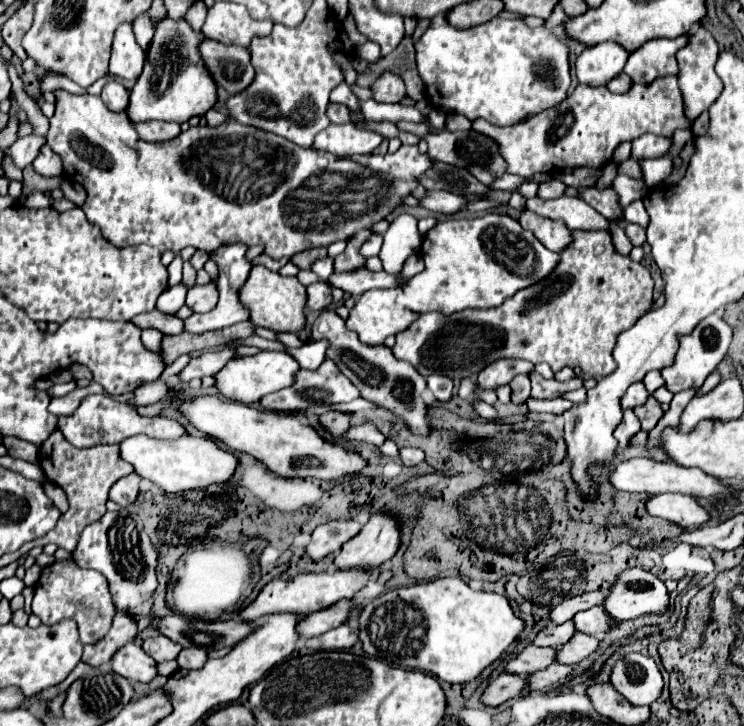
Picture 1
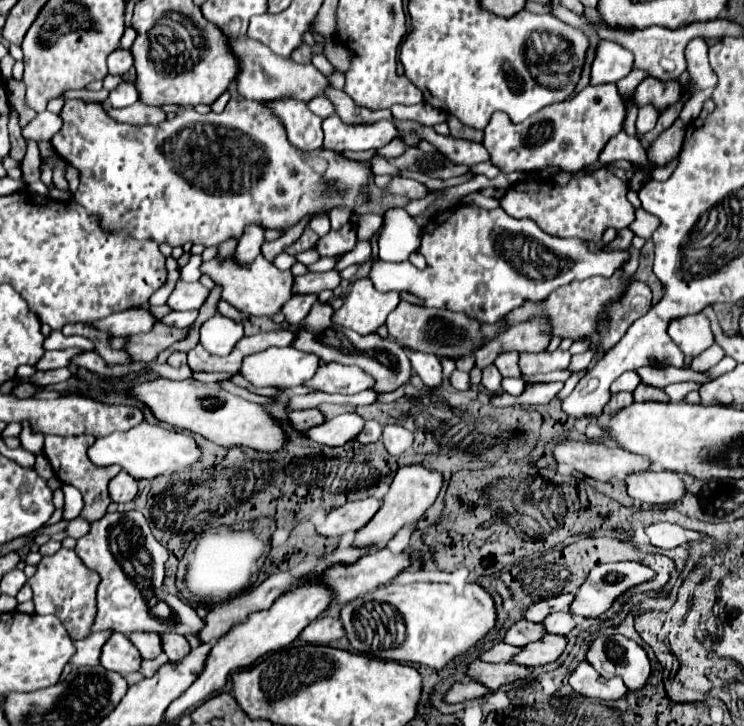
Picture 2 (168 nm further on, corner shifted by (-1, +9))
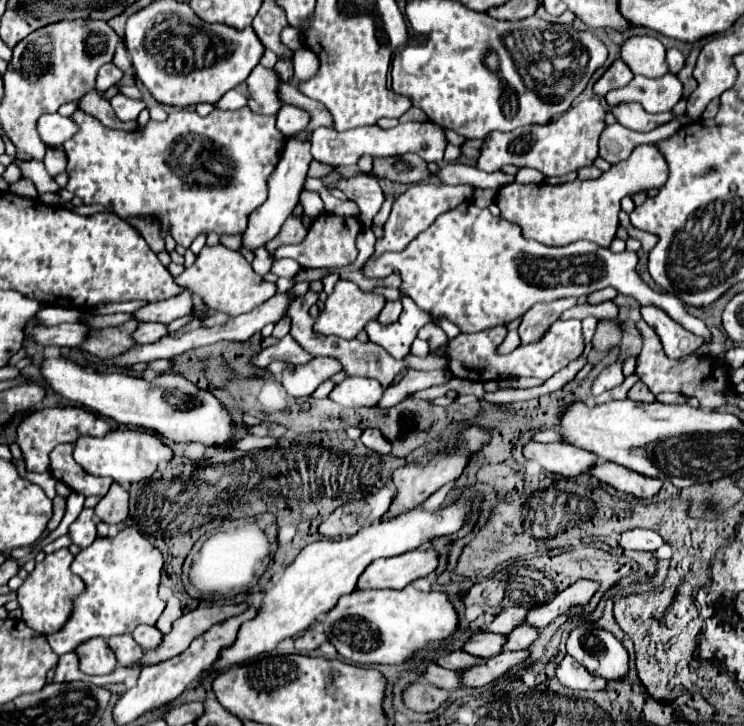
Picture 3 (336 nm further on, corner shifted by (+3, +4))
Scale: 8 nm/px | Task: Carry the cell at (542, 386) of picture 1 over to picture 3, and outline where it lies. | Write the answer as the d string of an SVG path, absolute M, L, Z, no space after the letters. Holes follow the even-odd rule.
M559 320L549 328L549 332L537 344L521 344L507 356L495 354L495 348L503 342L507 334L505 326L487 328L475 334L459 334L457 338L449 340L447 348L447 366L453 376L467 378L467 380L505 380L513 376L535 376L541 380L551 378L555 372L565 368L571 360L581 356L583 352L583 334L581 334L581 320Z

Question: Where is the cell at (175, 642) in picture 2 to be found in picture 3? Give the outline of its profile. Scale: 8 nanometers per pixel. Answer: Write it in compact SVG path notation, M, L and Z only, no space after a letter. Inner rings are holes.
M137 626L133 632L133 638L145 648L145 650L155 650L163 642L163 634L157 628L149 626Z

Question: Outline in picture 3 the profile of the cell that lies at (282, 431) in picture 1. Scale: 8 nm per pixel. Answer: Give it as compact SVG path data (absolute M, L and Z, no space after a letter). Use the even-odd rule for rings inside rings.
M65 356L47 358L43 362L43 376L59 396L121 424L139 426L161 434L173 442L203 442L205 446L223 446L233 438L237 428L231 412L221 400L183 376L157 376L153 380L145 380L127 372L87 372L83 366Z

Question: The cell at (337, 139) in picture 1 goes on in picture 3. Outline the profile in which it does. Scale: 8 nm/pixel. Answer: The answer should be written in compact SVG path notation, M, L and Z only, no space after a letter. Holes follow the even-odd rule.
M405 122L391 130L383 130L377 124L373 124L373 126L359 126L347 132L337 132L333 128L321 126L311 136L311 154L315 160L329 166L351 166L351 164L357 164L357 160L365 154L373 158L389 158L389 156L401 156L407 152L419 154L425 162L441 162L445 144L447 140L445 140L443 128L433 122Z

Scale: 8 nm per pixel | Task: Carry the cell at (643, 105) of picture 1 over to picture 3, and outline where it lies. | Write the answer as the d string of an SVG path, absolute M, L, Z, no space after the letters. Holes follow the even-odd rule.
M591 98L569 108L563 116L559 116L559 120L547 124L527 124L505 134L489 132L479 154L479 170L495 172L505 164L513 164L517 168L535 168L545 176L565 176L583 166L591 166L599 156L599 138L607 128L605 116L607 110L601 100Z

